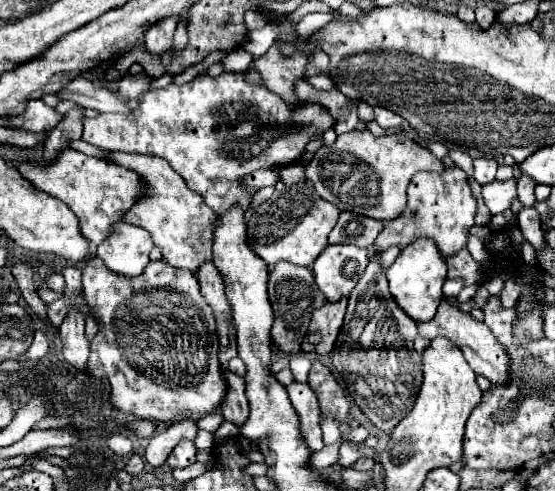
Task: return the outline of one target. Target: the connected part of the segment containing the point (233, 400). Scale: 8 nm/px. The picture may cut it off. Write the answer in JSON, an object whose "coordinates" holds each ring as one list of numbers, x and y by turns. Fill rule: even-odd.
{"coordinates":[[226,373,226,381,228,381,228,395,226,401,222,403,222,415,226,421,234,423,238,429,246,423,246,417,250,413,248,407,248,399,244,395,244,379,234,375,234,373]]}

